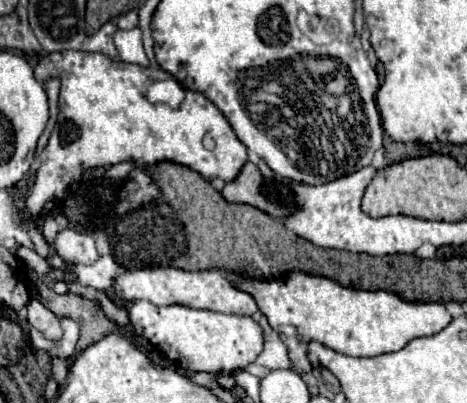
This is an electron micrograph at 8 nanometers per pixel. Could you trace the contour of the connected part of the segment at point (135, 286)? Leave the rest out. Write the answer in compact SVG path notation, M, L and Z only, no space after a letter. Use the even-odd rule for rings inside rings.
M142 268L138 270L126 270L114 278L114 296L122 302L136 302L136 300L148 300L154 306L170 306L180 304L188 308L200 308L200 310L214 310L224 314L242 314L252 316L258 306L246 292L236 290L220 270L202 270L202 272L188 272L180 268Z

